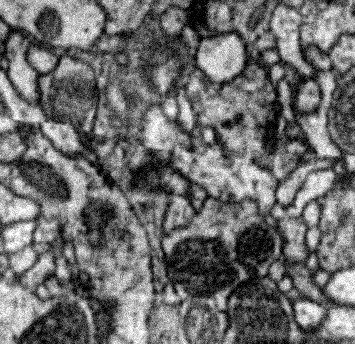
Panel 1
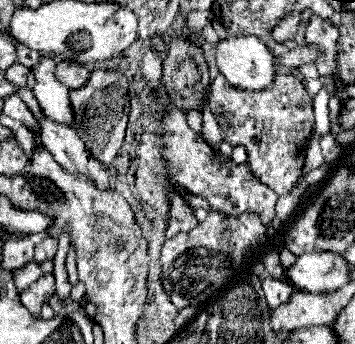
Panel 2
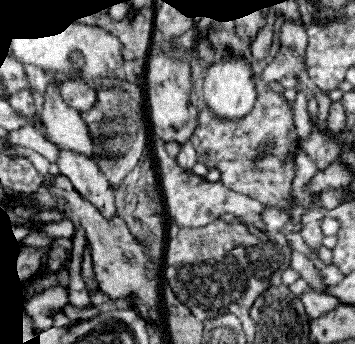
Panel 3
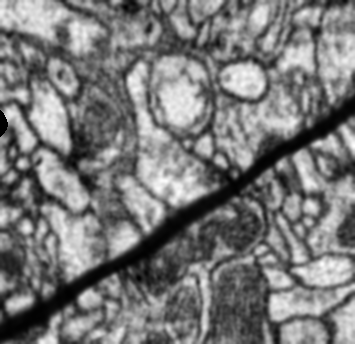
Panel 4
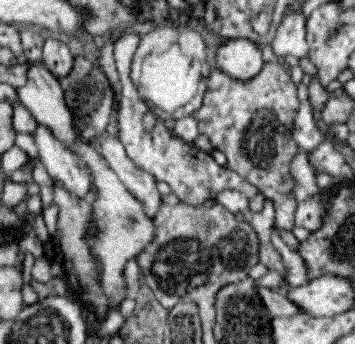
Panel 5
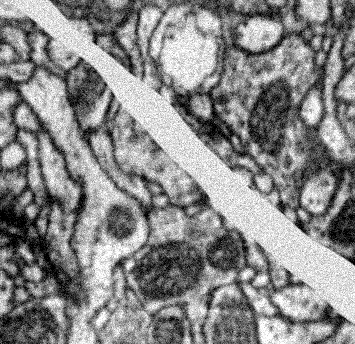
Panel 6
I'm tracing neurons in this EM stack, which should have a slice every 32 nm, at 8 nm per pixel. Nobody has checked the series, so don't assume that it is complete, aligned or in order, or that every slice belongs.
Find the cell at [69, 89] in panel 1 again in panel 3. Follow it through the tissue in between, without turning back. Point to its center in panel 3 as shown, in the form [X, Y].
[118, 123]

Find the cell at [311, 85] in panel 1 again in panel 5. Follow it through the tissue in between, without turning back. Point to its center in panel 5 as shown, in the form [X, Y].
[338, 109]

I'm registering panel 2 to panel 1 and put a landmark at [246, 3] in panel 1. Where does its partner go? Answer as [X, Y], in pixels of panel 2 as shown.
[271, 10]

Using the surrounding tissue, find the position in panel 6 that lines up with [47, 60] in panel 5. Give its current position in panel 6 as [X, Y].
[51, 56]

